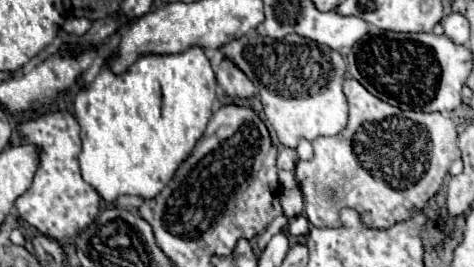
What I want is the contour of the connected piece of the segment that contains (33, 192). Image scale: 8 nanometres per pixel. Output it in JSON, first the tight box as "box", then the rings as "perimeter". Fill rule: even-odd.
{"box":[16,113,100,239],"perimeter":[[[46,113],[22,123],[18,129],[22,133],[22,143],[30,143],[32,139],[42,147],[40,167],[34,175],[34,183],[16,201],[20,219],[28,221],[42,235],[52,239],[76,235],[96,219],[100,209],[100,195],[80,175],[78,155],[82,149],[82,139],[78,121],[70,113]]]}

